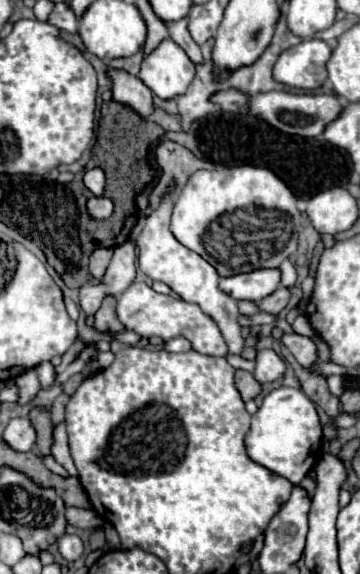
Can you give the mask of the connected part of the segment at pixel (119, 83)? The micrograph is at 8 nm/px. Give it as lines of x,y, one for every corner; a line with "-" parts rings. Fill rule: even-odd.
109,68
105,74
111,80
113,100
131,106
141,116
149,116
153,112
153,94
137,76
115,68

